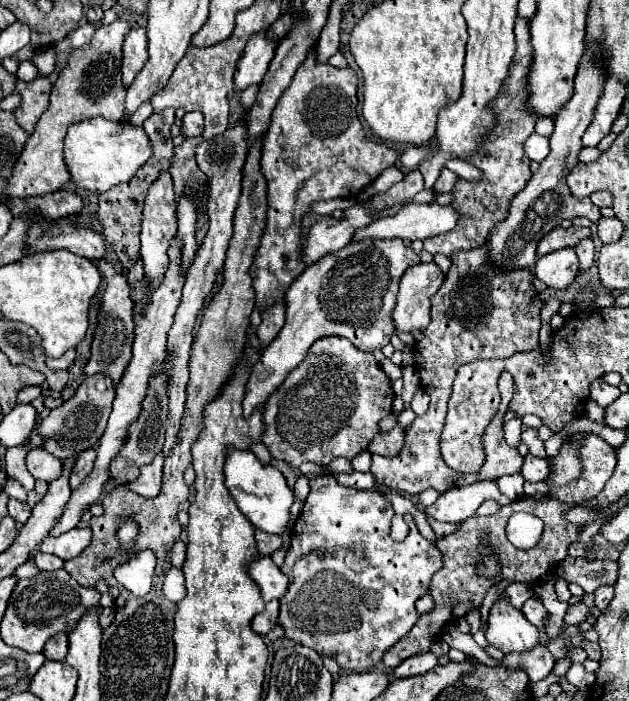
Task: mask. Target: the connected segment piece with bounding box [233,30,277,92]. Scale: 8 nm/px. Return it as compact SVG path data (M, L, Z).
M261 30L261 34L255 34L247 42L241 58L237 60L237 70L233 76L235 92L243 92L245 88L259 86L263 82L275 48L277 46L269 46L269 42L265 42L265 30Z

